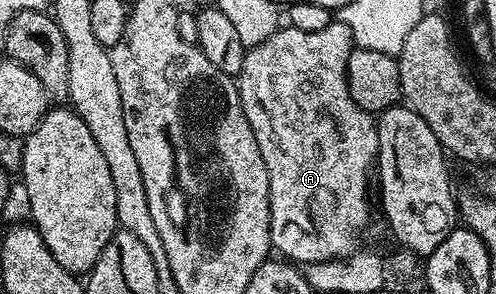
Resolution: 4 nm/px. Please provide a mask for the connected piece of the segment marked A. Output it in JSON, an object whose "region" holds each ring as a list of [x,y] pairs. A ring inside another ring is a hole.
{"region":[[[331,21],[327,25],[327,29],[318,29],[316,33],[303,33],[299,29],[290,27],[288,25],[282,26],[273,35],[267,37],[261,44],[248,48],[245,52],[245,60],[241,72],[235,76],[237,85],[237,92],[239,93],[239,101],[243,105],[243,113],[247,117],[247,121],[251,125],[251,129],[255,133],[255,141],[259,145],[259,153],[263,153],[263,165],[267,165],[267,177],[269,178],[269,241],[274,252],[277,251],[278,256],[284,257],[286,260],[294,261],[299,265],[306,265],[308,263],[321,263],[329,260],[344,260],[346,257],[354,254],[355,248],[353,246],[357,243],[357,234],[364,229],[369,223],[369,175],[371,179],[371,172],[374,170],[377,162],[377,125],[374,116],[370,112],[359,109],[359,105],[355,105],[355,101],[351,101],[351,93],[347,89],[347,57],[354,49],[354,39],[352,37],[351,29],[340,21]]]}

